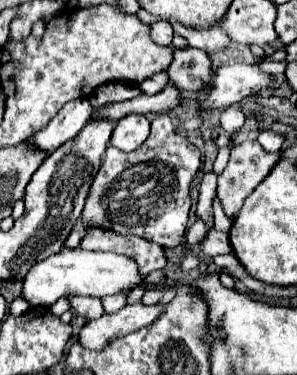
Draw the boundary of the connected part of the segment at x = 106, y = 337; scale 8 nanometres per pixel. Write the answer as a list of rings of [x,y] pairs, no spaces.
[[[142,302],[128,304],[116,314],[106,314],[98,320],[86,322],[78,340],[84,344],[84,348],[100,350],[114,338],[122,338],[130,332],[146,328],[148,324],[154,324],[154,320],[158,320],[164,314],[164,310],[166,304],[154,304],[154,306],[146,306]]]

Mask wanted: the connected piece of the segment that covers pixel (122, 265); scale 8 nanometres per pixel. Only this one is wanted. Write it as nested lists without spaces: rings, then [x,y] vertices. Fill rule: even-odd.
[[[62,248],[60,252],[36,262],[22,282],[22,296],[30,306],[52,306],[62,296],[98,296],[130,290],[142,284],[136,262],[114,252],[88,252],[82,248]]]

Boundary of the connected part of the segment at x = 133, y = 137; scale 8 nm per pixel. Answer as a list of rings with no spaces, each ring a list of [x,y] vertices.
[[[128,114],[116,122],[110,144],[122,152],[132,152],[150,136],[150,120],[140,114]]]

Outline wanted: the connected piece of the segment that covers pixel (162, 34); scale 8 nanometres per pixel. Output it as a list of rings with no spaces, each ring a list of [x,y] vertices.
[[[158,20],[154,24],[150,24],[150,38],[156,42],[156,44],[164,44],[168,46],[172,42],[172,36],[174,36],[174,30],[168,22],[164,20]]]

